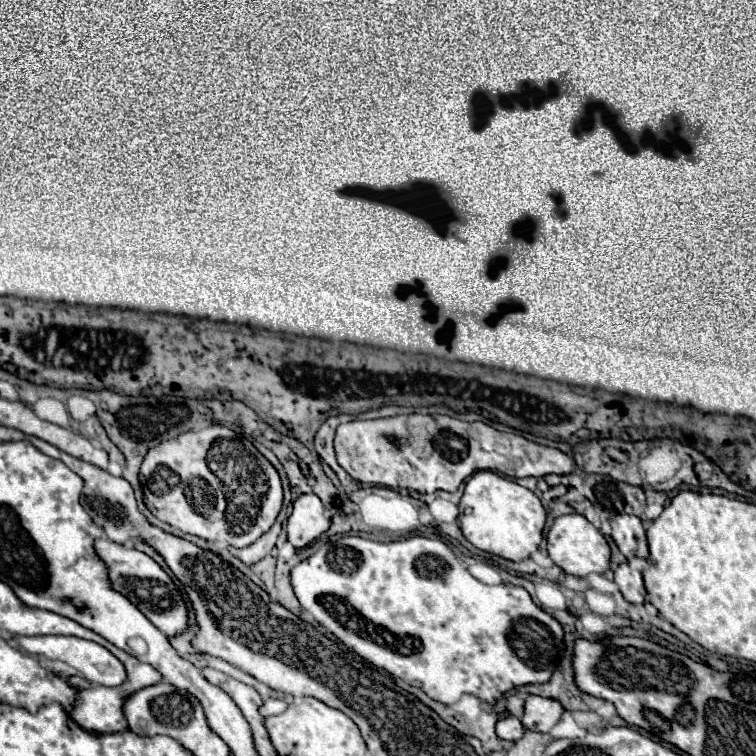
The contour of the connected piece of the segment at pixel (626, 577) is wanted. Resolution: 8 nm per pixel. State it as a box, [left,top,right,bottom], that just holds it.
[614,564,646,604]

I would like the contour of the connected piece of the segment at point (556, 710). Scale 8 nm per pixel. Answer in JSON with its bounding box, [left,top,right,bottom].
[520,694,564,732]

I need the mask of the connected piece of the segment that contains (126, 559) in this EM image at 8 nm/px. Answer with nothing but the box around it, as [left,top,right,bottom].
[96,538,188,636]

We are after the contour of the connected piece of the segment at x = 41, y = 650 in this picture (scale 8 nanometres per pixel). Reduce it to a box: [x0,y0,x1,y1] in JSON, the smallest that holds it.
[16,636,126,686]

